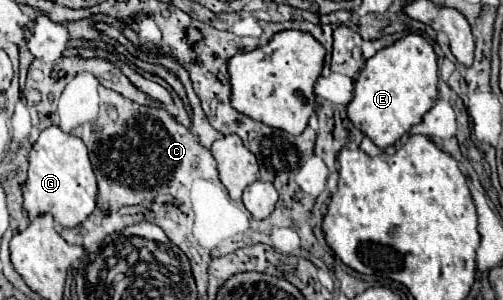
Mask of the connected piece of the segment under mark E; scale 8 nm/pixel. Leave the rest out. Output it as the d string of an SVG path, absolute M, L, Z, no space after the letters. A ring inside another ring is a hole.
M408 34L392 46L376 52L354 84L354 98L348 104L348 118L378 148L394 146L412 126L420 124L424 114L438 98L438 56L420 34Z

